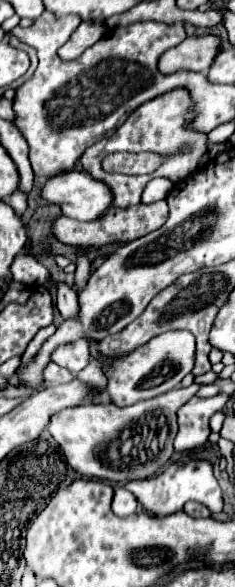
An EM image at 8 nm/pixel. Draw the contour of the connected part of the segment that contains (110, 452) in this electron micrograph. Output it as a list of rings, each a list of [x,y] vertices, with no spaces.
[[[192,383],[186,389],[178,387],[130,407],[118,407],[114,403],[68,407],[50,417],[48,433],[62,447],[68,465],[80,475],[116,483],[146,479],[170,463],[170,457],[174,453],[172,443],[178,431],[176,413],[188,399],[192,399],[192,395],[196,395],[198,389],[200,385]]]

